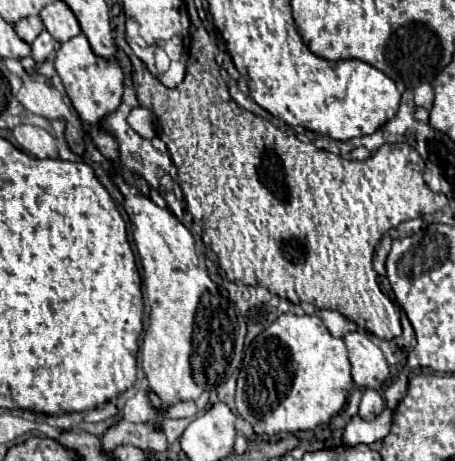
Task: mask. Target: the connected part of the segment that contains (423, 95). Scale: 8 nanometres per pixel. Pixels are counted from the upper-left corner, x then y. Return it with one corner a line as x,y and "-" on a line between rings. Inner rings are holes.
421,84
415,88
415,108
417,110
429,110
434,100
434,90
431,84

